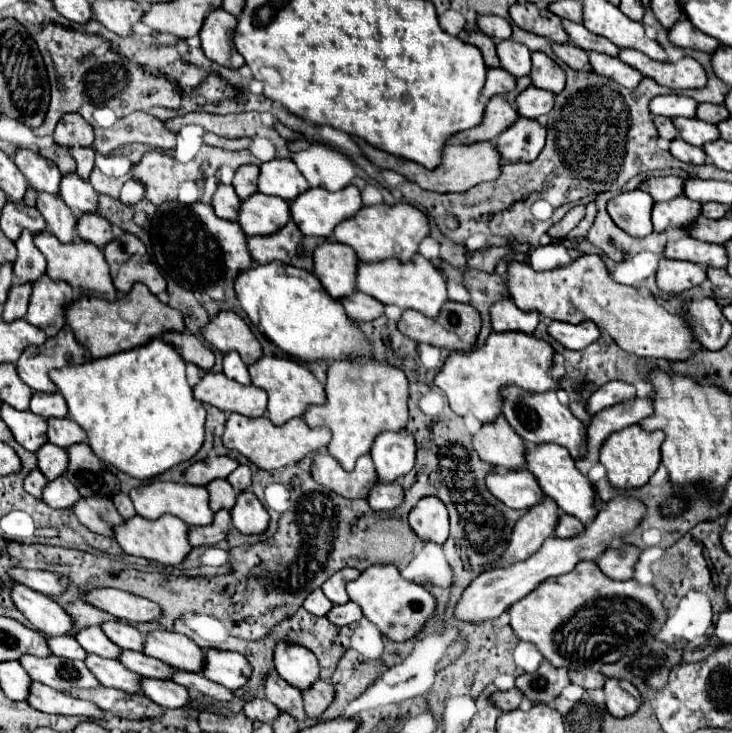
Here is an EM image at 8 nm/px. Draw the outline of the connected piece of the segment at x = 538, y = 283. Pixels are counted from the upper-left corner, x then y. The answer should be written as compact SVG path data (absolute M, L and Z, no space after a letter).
M581 255L569 265L555 267L551 271L535 271L529 263L509 261L505 285L509 287L511 299L521 311L539 311L553 321L567 323L591 319L627 353L651 359L683 361L697 351L693 329L681 315L669 313L655 295L645 297L639 293L639 289L613 281L599 255Z

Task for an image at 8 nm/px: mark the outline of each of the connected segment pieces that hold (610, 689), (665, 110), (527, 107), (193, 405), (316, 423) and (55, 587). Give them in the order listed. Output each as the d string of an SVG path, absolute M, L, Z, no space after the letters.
M607 679L605 683L605 705L613 717L629 717L641 705L639 691L623 679Z
M659 95L653 97L649 103L649 109L653 115L663 115L663 117L695 117L695 107L697 101L685 95Z
M531 85L517 95L515 107L517 107L517 113L521 117L537 119L541 115L547 115L553 109L553 99L555 99L555 95L551 91L537 89Z
M159 337L123 353L93 359L83 365L53 369L49 371L49 377L65 397L69 417L87 433L87 443L93 453L107 465L113 465L131 477L151 479L161 475L169 467L191 459L203 445L205 409L193 399L185 377L185 361Z
M347 359L333 361L327 369L325 391L327 403L309 407L303 419L309 427L329 427L333 433L331 443L327 445L329 455L333 455L345 471L353 471L355 461L361 455L369 455L379 433L403 431L407 425L407 377L397 367L391 367L377 359L371 359L365 365L349 363Z
M15 567L15 569L9 569L9 577L39 593L45 593L45 595L59 595L65 591L65 587L59 583L57 575L49 573L49 571L33 571L33 569Z

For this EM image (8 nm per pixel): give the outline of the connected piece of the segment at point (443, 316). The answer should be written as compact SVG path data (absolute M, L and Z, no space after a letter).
M449 301L437 319L429 319L425 315L419 315L417 311L403 311L399 323L397 323L399 331L403 335L407 335L409 339L413 339L415 343L427 343L427 345L435 345L435 347L445 347L445 349L451 349L451 351L471 351L475 341L477 341L477 335L479 335L479 329L481 329L481 317L477 313L477 309L473 309L471 305L463 305L463 303L455 303L455 301Z

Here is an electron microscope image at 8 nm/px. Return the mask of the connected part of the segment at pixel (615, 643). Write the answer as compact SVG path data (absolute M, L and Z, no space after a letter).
M581 561L571 573L545 579L525 599L513 603L507 613L521 641L535 643L551 665L573 671L615 663L637 649L641 641L651 639L667 617L653 587L639 585L633 579L613 581L593 561Z

